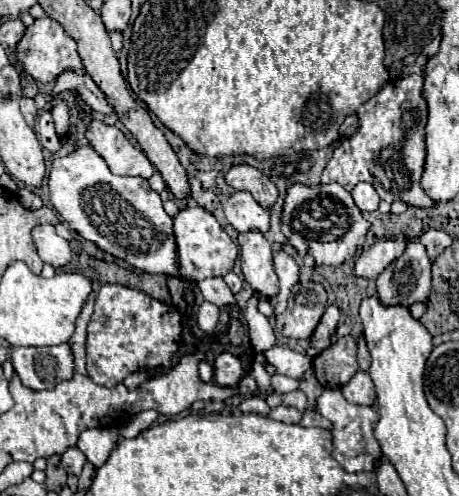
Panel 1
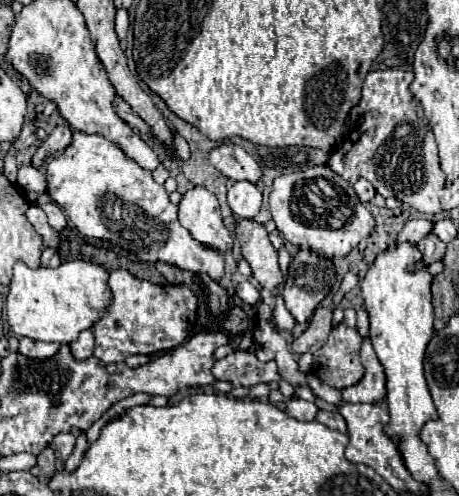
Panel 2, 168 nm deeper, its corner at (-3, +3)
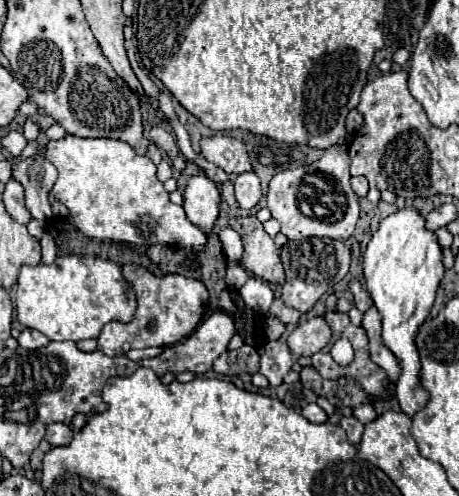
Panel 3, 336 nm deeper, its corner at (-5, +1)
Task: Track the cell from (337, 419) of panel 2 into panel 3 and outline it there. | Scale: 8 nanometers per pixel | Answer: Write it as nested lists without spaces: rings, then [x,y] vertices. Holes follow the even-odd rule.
[[[349,416],[349,418],[341,418],[341,428],[347,432],[347,438],[349,438],[349,442],[353,442],[353,446],[357,446],[359,442],[361,442],[361,436],[363,436],[363,424],[355,418],[355,416]]]

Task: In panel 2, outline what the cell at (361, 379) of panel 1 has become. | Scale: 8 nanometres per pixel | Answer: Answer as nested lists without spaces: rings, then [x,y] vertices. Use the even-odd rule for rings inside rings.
[[[365,338],[363,346],[361,346],[361,364],[365,368],[365,374],[359,380],[359,384],[353,384],[353,386],[341,390],[343,400],[345,402],[381,402],[387,394],[385,372],[371,348],[369,338]]]

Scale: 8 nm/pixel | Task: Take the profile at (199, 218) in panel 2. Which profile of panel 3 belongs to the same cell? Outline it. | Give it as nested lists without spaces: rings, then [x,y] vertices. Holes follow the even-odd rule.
[[[205,174],[191,176],[183,198],[185,198],[183,208],[187,212],[187,218],[203,232],[211,232],[213,222],[219,214],[219,202],[221,202],[217,184],[209,180]]]

